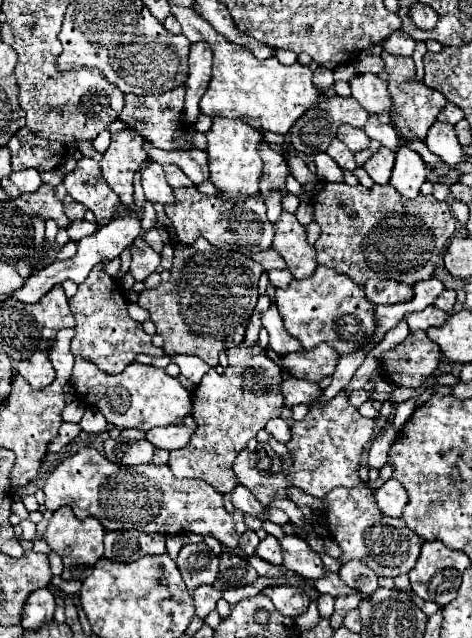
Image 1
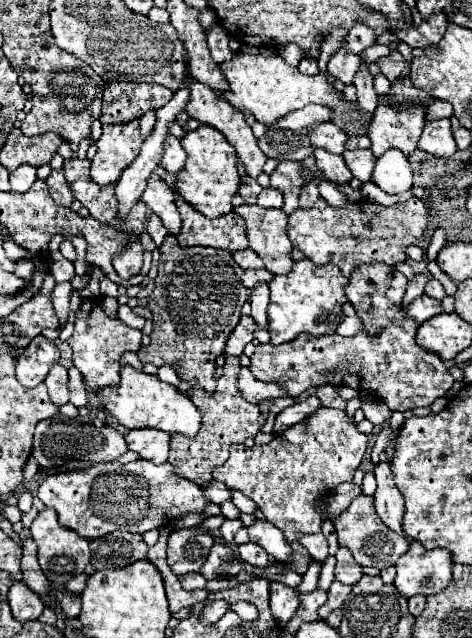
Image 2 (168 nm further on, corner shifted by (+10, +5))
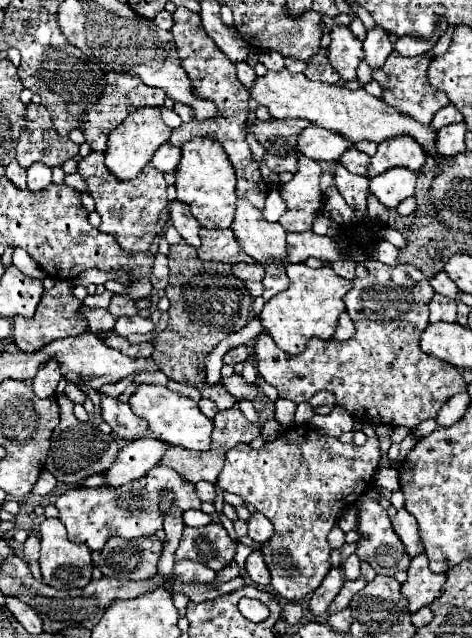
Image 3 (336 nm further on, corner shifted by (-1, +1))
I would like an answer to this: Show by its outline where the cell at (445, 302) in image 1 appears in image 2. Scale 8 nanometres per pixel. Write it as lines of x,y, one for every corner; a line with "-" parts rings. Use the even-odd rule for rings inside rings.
430,279
430,281
426,283
426,295
434,297
434,299
444,299
444,297
446,297
446,291
444,291
444,287
442,287
440,281

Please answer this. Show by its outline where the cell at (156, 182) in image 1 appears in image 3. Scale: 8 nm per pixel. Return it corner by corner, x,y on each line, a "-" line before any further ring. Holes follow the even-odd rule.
171,201
169,203
169,215
171,215
171,225
179,231
179,235
193,247
201,245
199,239
199,223
195,221
195,217
191,217
191,211
187,209
187,205
183,205
181,201

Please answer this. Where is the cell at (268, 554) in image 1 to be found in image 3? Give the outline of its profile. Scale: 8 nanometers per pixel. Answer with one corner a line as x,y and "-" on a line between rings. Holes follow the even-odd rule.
255,549
255,551
247,557
245,569
247,569
247,575
253,579
253,583
257,583
257,585
269,585
271,573
269,573
269,567
265,565
263,553
261,553
259,549

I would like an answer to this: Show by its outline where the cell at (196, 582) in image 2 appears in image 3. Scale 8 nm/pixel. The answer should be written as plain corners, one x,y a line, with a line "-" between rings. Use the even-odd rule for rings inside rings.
177,561
173,571
183,583
211,583
215,579
213,569
207,569
205,565
193,561

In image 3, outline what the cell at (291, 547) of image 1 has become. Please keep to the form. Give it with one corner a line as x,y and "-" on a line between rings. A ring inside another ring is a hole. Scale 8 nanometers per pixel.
253,513
251,519
247,521
247,525
249,525
249,537
251,537
257,545
267,543
267,541
275,535
273,523
271,523
263,513

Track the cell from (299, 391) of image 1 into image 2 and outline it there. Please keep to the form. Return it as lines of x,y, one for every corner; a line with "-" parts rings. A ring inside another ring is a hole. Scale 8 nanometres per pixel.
242,367
238,373
238,389
240,389
240,395
248,399
248,403
260,403
266,399
276,399
286,395
278,383
266,383
266,381
254,379
248,367

